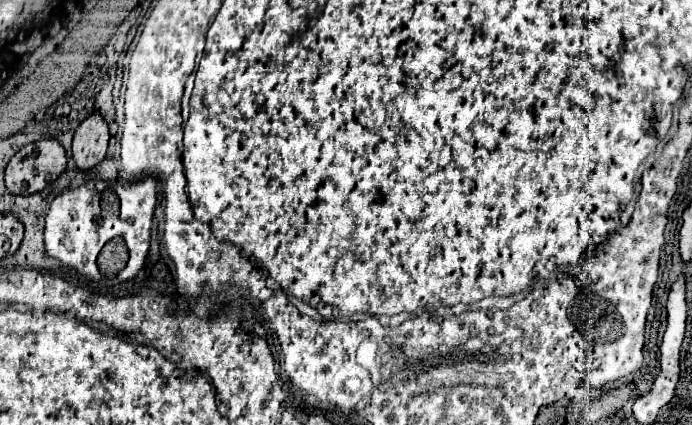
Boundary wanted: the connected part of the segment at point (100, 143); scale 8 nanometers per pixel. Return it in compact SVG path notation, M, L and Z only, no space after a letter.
M88 115L74 131L72 157L80 169L98 165L108 149L108 123L102 115Z

